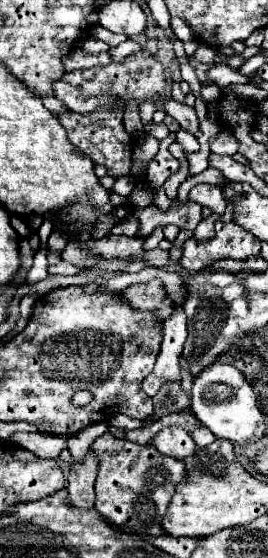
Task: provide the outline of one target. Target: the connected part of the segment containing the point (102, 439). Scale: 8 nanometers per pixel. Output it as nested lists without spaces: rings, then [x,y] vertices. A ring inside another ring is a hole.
[[[110,433],[100,435],[94,441],[94,453],[100,459],[96,479],[96,509],[118,527],[138,529],[146,535],[164,535],[160,521],[166,513],[166,501],[174,495],[174,487],[184,477],[184,465],[180,459],[160,455],[154,447],[116,439]]]

